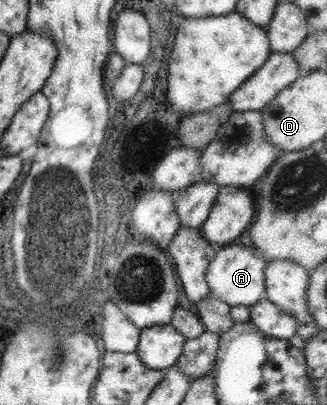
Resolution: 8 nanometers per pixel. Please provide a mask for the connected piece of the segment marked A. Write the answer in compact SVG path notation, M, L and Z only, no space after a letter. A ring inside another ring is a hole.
M237 240L220 246L211 258L205 280L209 293L214 294L220 302L228 306L254 306L255 302L266 298L264 286L264 270L266 264L262 259L257 259L252 247L246 247Z

